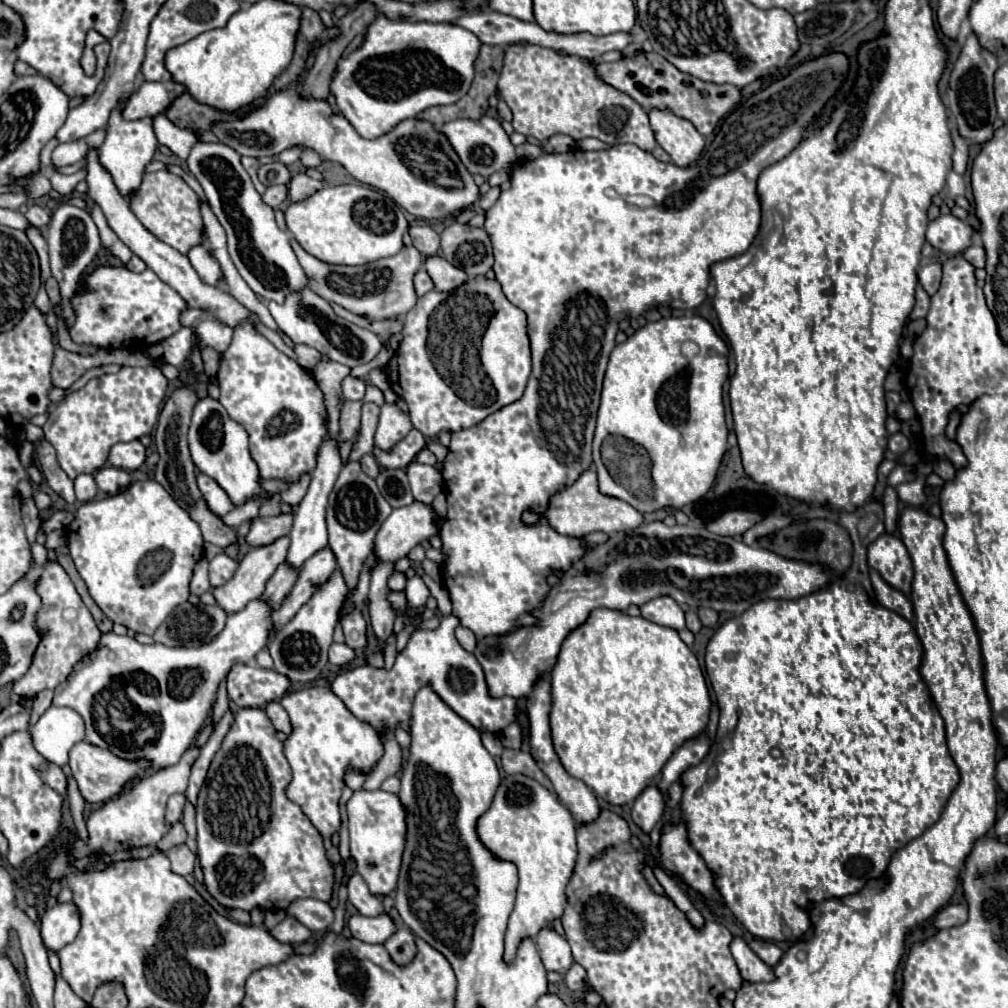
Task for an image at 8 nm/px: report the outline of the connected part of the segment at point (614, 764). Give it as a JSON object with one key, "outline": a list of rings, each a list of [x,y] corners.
{"outline":[[[597,608],[565,638],[551,670],[551,732],[565,770],[583,780],[609,804],[629,804],[647,788],[685,740],[695,738],[709,722],[709,690],[691,648],[669,626],[659,626],[621,610]]]}

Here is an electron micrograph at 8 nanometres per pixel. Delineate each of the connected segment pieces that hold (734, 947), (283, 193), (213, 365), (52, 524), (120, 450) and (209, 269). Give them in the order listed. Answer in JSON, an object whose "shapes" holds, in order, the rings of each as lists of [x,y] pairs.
{"shapes":[[[[739,936],[733,938],[731,942],[731,954],[741,970],[743,980],[747,982],[769,982],[773,980],[773,970],[747,946],[747,942]]],[[[269,186],[269,188],[265,190],[265,194],[263,194],[263,200],[265,200],[271,208],[279,208],[279,206],[283,206],[283,202],[287,200],[287,194],[289,194],[287,186]]],[[[201,348],[201,358],[203,358],[203,370],[209,378],[213,378],[219,370],[219,352],[213,348]]],[[[65,510],[56,511],[49,520],[45,520],[45,522],[43,522],[43,532],[45,532],[45,534],[49,534],[51,530],[67,528],[71,522],[73,522],[73,512],[65,512]]],[[[139,440],[133,442],[119,442],[109,452],[109,462],[115,468],[123,470],[137,470],[145,462],[145,446]]],[[[197,244],[197,246],[189,248],[187,256],[189,256],[193,268],[197,270],[197,274],[201,276],[201,280],[203,280],[205,284],[223,286],[223,284],[221,284],[221,276],[223,276],[223,274],[221,274],[221,266],[219,266],[219,262],[205,250],[205,246]]]]}

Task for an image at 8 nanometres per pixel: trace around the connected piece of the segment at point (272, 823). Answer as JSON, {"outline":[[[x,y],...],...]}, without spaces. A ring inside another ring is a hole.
{"outline":[[[241,708],[235,714],[235,722],[231,724],[231,730],[223,738],[221,748],[217,750],[209,772],[207,772],[207,782],[203,784],[199,792],[199,802],[197,802],[197,844],[199,844],[199,858],[201,858],[201,868],[205,874],[205,884],[209,894],[225,908],[243,908],[243,910],[253,910],[253,908],[265,908],[265,910],[285,910],[293,900],[297,898],[317,898],[323,902],[329,902],[333,896],[333,884],[335,884],[335,864],[327,858],[325,846],[323,846],[323,836],[319,830],[305,818],[301,806],[291,802],[285,794],[287,784],[291,782],[291,766],[283,754],[283,742],[275,736],[277,730],[273,728],[269,716],[265,714],[263,708]]]}

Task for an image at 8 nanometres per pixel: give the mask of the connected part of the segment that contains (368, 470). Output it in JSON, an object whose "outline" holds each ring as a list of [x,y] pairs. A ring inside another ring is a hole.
{"outline":[[[365,454],[365,456],[361,458],[361,468],[363,468],[363,472],[365,472],[367,476],[371,476],[371,478],[377,478],[377,474],[379,474],[379,466],[375,466],[375,460],[373,460],[371,454]]]}

